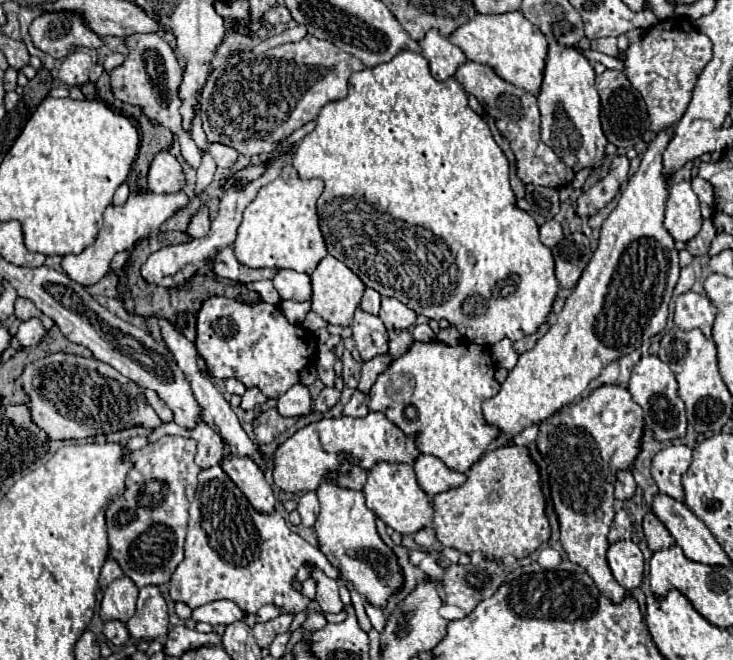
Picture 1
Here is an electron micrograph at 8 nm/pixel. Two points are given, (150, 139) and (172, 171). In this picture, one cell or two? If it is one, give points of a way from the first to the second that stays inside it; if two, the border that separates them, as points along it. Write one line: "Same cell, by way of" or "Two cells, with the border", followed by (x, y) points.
Two cells, with the border (148, 190), (147, 175), (149, 172), (149, 167), (151, 166), (153, 159), (155, 158), (155, 155), (158, 155), (163, 151), (168, 151)

